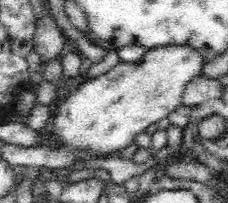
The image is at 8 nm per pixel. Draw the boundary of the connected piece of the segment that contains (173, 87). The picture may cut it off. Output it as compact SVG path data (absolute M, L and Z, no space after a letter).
M172 45L150 49L137 63L120 61L108 73L92 80L85 79L75 93L64 99L63 105L59 103L59 107L56 107L57 113L53 117L53 129L49 131L49 143L53 147L65 148L65 151L77 156L77 161L81 161L81 157L86 159L91 156L91 159L97 159L121 153L125 147L134 143L136 137L144 132L148 125L165 119L182 105L185 85L203 75L203 65L201 55L193 51L193 48Z

